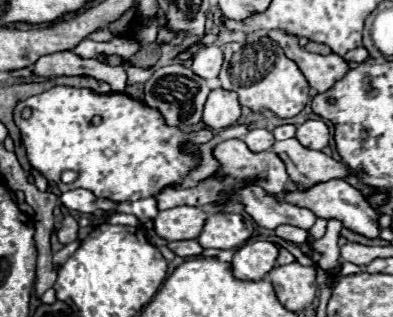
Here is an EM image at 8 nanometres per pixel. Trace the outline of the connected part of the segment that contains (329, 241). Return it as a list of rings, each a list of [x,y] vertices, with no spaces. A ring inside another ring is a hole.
[[[331,219],[327,223],[327,233],[319,239],[319,241],[311,241],[309,247],[317,253],[321,253],[321,259],[319,259],[319,267],[321,269],[335,269],[341,261],[341,255],[339,255],[339,247],[337,247],[337,239],[339,239],[339,231],[341,231],[341,223]]]

